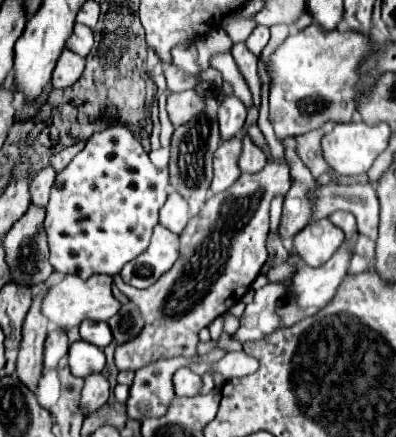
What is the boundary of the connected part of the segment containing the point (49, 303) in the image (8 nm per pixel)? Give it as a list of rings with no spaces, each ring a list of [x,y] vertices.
[[[94,274],[88,280],[78,276],[64,276],[58,284],[54,284],[44,300],[42,300],[42,316],[46,316],[56,328],[72,330],[80,326],[82,320],[106,322],[120,310],[120,302],[112,296],[112,278],[106,274]]]

